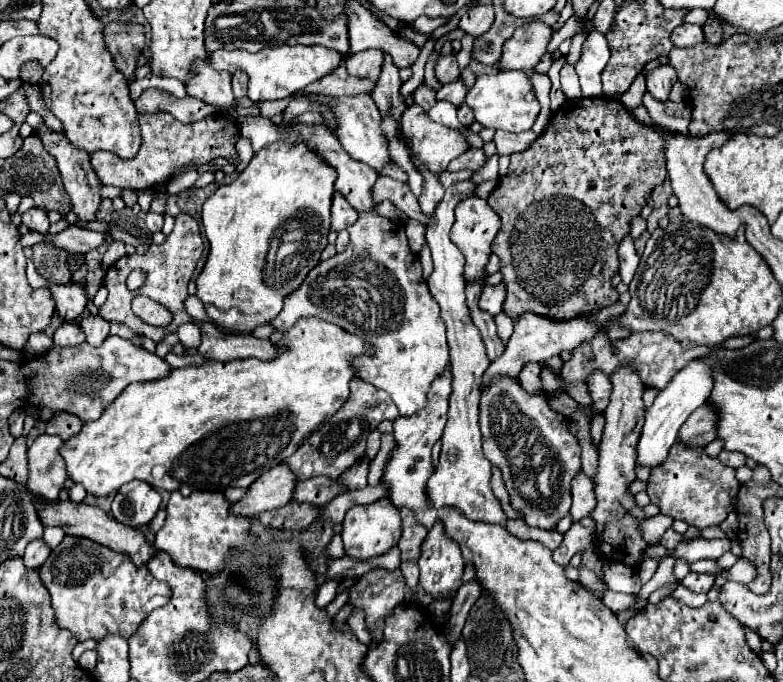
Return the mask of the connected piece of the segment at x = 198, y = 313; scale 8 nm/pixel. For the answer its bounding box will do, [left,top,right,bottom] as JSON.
[185,295,211,321]

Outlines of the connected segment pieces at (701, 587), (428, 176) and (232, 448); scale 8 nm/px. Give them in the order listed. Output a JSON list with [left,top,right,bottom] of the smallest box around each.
[[681,573,715,593],[413,159,443,217],[59,319,367,497]]

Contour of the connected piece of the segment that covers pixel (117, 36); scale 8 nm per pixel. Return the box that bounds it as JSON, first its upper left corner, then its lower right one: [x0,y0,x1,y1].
[103,23,145,77]

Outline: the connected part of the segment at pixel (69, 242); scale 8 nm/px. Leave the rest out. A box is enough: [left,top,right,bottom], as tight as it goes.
[45,225,105,253]

